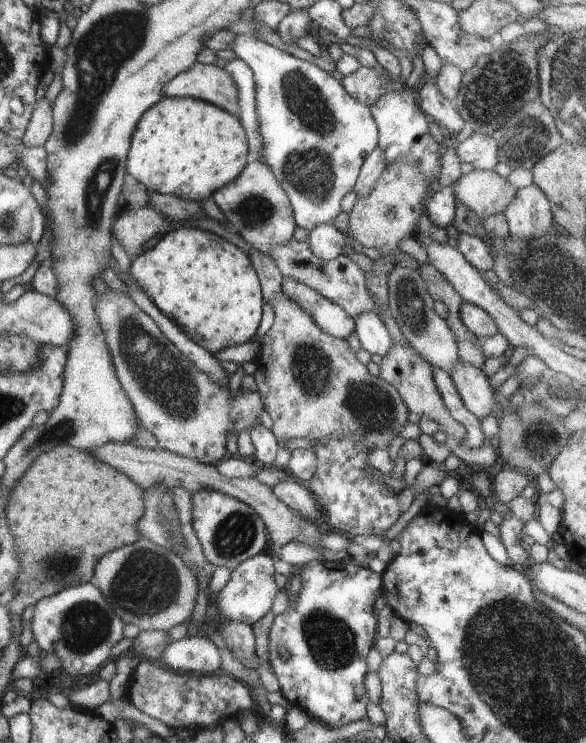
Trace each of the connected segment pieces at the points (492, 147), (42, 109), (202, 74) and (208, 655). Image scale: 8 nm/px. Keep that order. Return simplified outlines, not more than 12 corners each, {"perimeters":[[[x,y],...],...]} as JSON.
{"perimeters":[[[472,132],[455,142],[460,162],[476,170],[494,171],[498,142]],[[38,100],[21,144],[42,147],[53,131],[53,103]],[[197,62],[164,86],[238,116],[238,86],[225,68]],[[203,634],[166,646],[160,663],[180,674],[220,670],[220,650]]]}

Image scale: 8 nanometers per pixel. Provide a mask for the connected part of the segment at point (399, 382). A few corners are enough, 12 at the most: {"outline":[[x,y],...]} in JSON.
{"outline":[[392,344],[379,377],[409,412],[440,424],[449,441],[466,438],[434,384],[432,365],[412,345]]}

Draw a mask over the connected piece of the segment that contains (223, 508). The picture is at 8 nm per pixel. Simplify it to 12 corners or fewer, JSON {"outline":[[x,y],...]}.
{"outline":[[218,491],[193,493],[206,560],[231,571],[270,546],[256,510]]}

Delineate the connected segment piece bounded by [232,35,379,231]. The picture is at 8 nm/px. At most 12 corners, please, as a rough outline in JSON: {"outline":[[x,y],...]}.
{"outline":[[258,38],[262,160],[295,223],[332,222],[378,146],[370,107]]}

